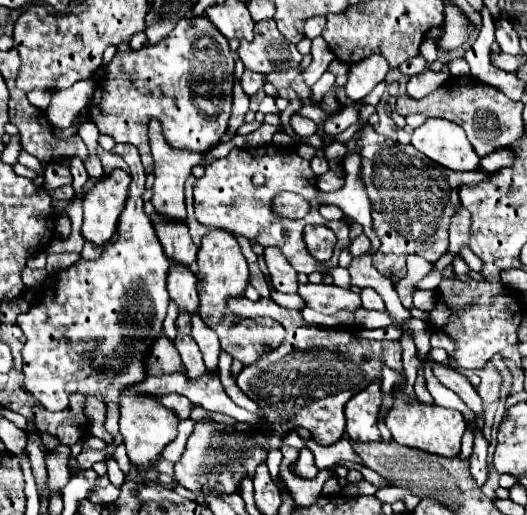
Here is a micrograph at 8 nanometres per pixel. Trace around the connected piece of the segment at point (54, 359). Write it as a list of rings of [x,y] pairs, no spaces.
[[[121,143],[115,145],[113,153],[119,153],[125,163],[131,167],[131,187],[125,209],[119,217],[117,241],[107,245],[99,259],[77,261],[65,271],[53,273],[47,283],[37,291],[37,299],[31,303],[31,309],[17,317],[19,327],[23,329],[27,343],[22,356],[25,362],[25,387],[35,395],[35,399],[49,411],[63,411],[69,405],[73,393],[93,395],[103,403],[119,403],[119,397],[125,387],[145,381],[145,355],[149,353],[153,341],[161,337],[163,319],[167,315],[169,293],[167,293],[167,271],[169,261],[165,259],[163,247],[157,239],[151,219],[143,211],[141,193],[145,191],[145,171],[139,159],[139,153],[133,145]]]

